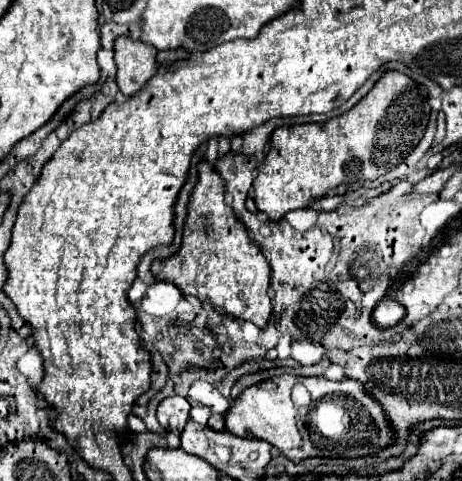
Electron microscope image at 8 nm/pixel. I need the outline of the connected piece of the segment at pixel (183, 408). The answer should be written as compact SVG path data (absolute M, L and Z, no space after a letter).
M169 397L157 409L157 419L161 427L173 435L181 435L185 423L189 421L189 401L185 397Z

